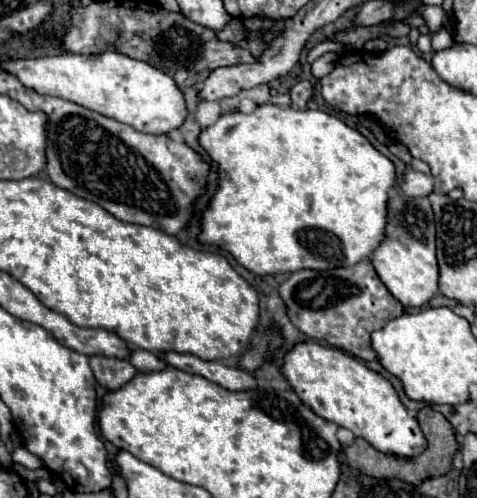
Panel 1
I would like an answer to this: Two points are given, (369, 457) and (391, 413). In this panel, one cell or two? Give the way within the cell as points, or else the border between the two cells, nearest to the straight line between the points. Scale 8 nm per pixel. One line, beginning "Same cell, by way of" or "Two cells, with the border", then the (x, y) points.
Two cells, with the border (357, 437), (363, 438), (376, 450), (384, 454), (401, 456), (402, 458), (414, 457)

